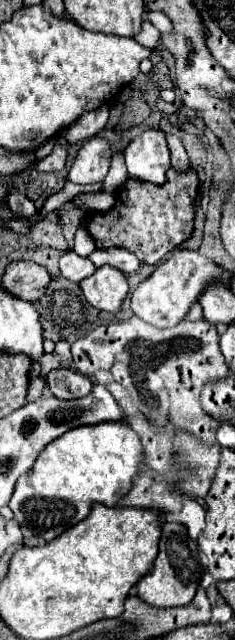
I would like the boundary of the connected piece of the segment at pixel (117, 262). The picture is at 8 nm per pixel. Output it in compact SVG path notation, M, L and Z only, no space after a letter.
M105 248L105 250L95 250L89 260L99 268L103 264L109 264L117 270L121 270L123 274L129 274L129 272L135 272L139 268L139 260L131 254L131 252L125 252L123 248Z

